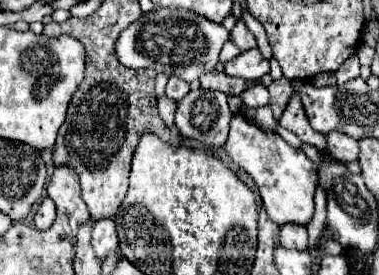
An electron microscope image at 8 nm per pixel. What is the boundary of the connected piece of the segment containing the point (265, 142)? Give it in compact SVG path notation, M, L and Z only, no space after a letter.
M235 115L231 119L231 131L225 143L225 151L233 163L241 165L255 179L267 215L273 223L307 225L311 221L315 211L313 193L317 183L317 169L303 151L287 145L279 133L259 129L243 115Z

